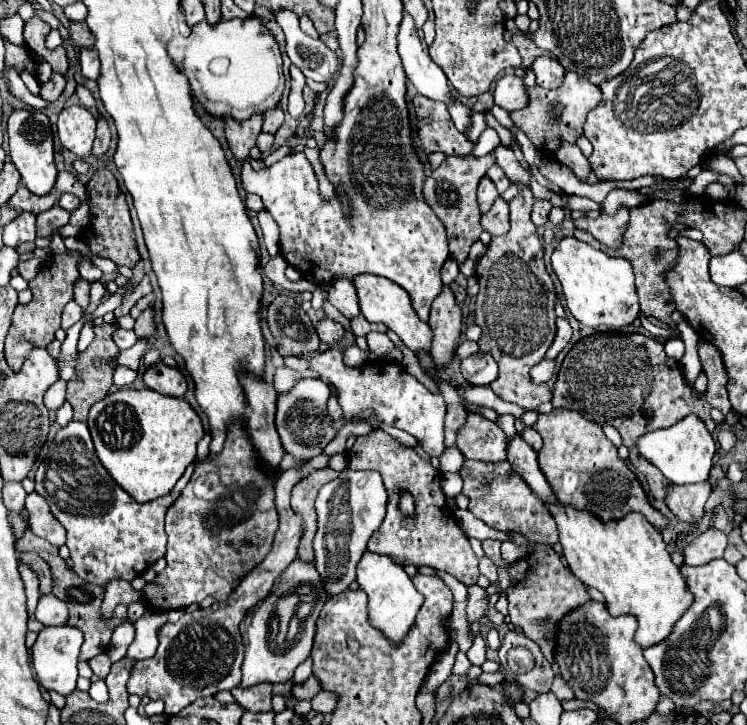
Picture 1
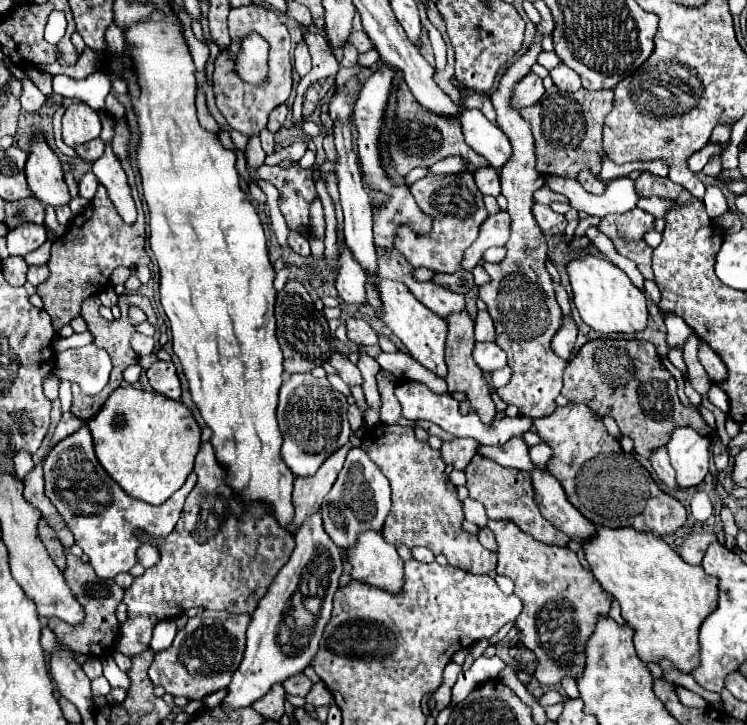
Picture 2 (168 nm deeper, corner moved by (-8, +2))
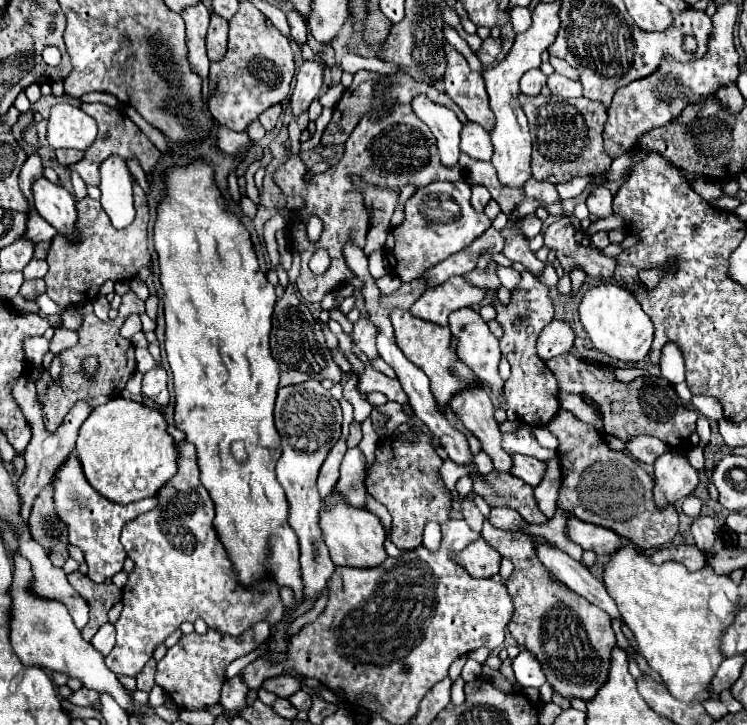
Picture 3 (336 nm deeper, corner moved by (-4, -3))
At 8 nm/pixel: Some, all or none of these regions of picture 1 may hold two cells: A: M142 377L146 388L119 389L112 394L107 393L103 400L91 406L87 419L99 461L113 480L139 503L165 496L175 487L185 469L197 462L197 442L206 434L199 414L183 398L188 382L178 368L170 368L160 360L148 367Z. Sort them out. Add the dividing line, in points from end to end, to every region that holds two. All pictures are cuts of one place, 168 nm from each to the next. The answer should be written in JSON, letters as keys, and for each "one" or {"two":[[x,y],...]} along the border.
{"A":{"two":[[146,388],[149,387],[159,393],[182,398]]}}

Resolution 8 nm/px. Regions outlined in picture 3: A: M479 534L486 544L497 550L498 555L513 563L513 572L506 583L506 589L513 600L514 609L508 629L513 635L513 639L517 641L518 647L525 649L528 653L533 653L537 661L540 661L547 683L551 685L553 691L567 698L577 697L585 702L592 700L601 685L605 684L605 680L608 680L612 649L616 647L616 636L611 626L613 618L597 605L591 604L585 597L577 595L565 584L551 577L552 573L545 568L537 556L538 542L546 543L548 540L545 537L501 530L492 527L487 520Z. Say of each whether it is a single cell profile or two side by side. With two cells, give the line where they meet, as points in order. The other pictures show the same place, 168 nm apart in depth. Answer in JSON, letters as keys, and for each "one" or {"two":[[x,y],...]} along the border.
{"A":"one"}

